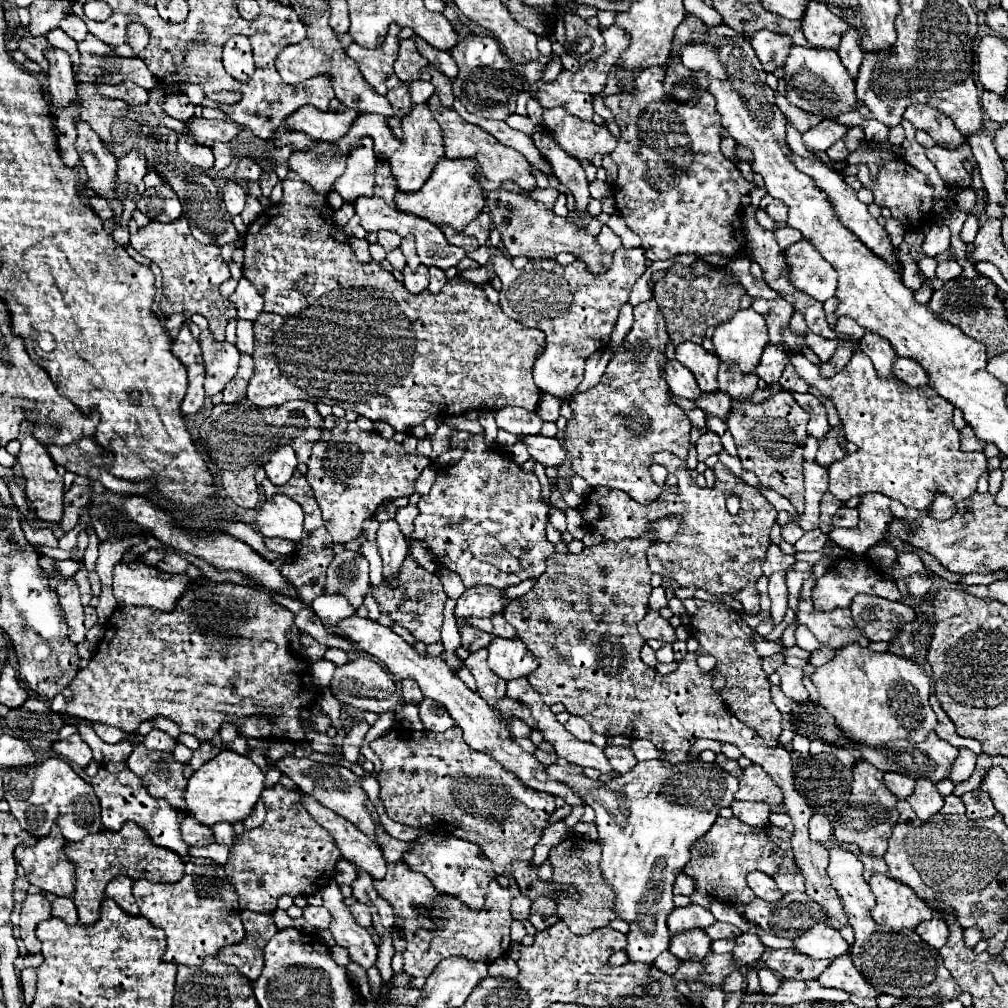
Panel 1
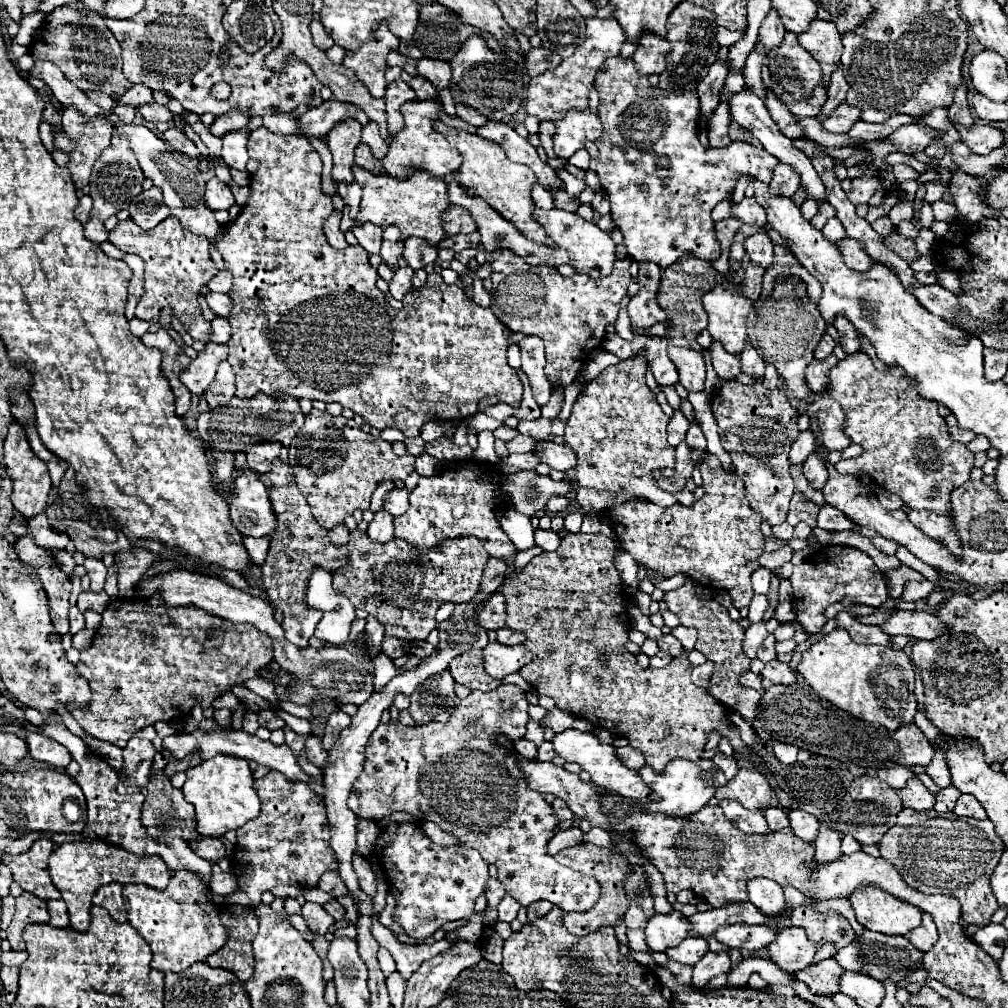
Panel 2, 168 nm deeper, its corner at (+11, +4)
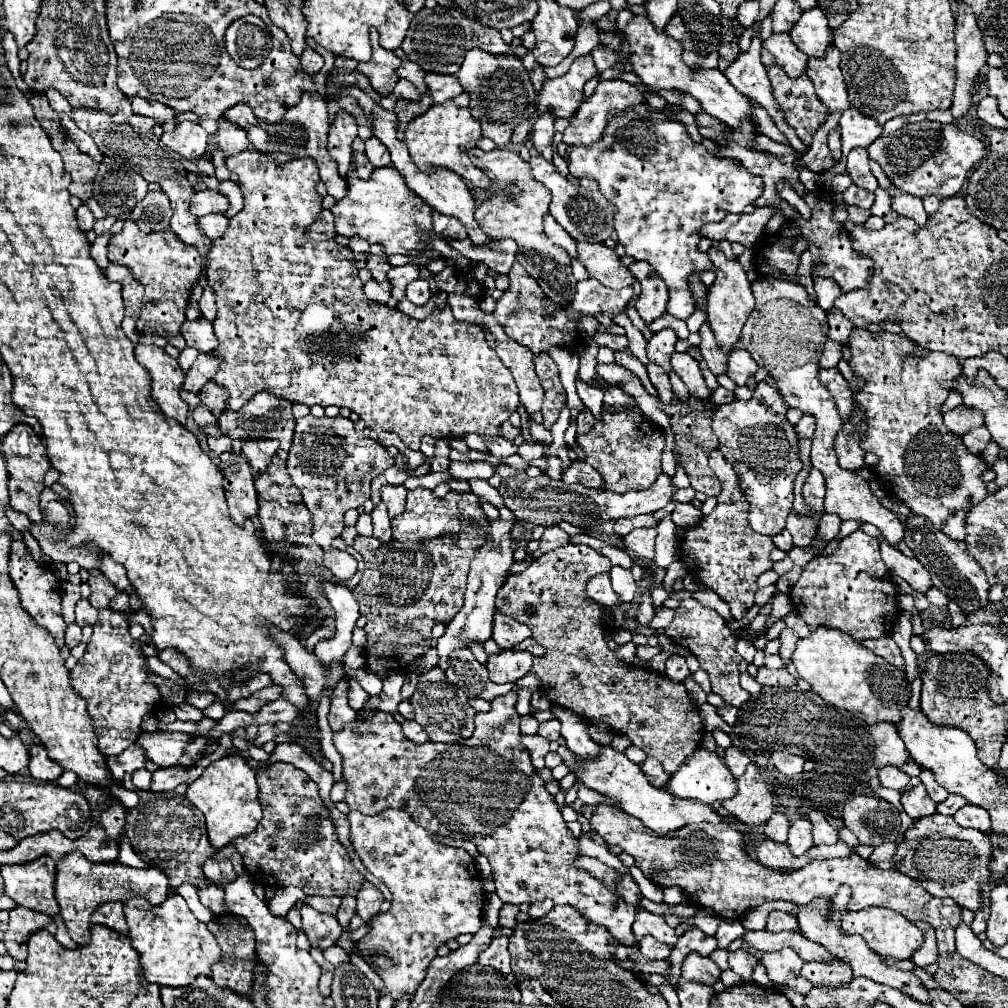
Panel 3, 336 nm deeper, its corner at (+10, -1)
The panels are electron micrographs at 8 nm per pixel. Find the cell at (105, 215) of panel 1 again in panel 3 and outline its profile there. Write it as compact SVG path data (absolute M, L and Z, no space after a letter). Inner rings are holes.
M81 205L81 207L77 209L77 221L79 221L79 229L81 229L81 231L91 231L91 229L93 229L95 217L93 217L93 213L89 211L87 205Z

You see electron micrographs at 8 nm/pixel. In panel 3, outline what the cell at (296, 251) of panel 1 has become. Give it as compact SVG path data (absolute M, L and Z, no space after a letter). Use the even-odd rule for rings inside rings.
M247 149L247 151L241 151L239 155L225 157L225 165L229 171L239 175L239 187L241 187L241 193L245 199L245 207L239 215L235 215L229 221L227 231L219 239L213 241L213 247L207 255L205 273L207 273L209 287L215 291L215 301L217 301L217 319L213 321L213 327L215 327L215 335L217 335L219 345L213 351L213 355L221 359L221 367L215 373L213 381L227 389L227 393L229 393L227 409L231 409L231 411L241 409L259 391L267 391L267 393L273 393L281 399L291 401L291 403L303 403L307 407L311 407L311 405L347 407L353 413L357 413L359 419L363 419L365 425L369 429L373 429L375 433L381 433L381 431L397 433L399 439L415 451L419 451L419 441L425 435L431 435L435 439L455 439L455 437L463 437L467 433L477 433L479 437L497 437L499 435L499 427L511 417L513 411L517 411L519 395L517 395L517 387L515 387L511 373L507 373L507 367L503 367L499 357L487 345L485 333L477 325L455 321L449 307L435 309L427 319L417 321L417 319L401 313L399 309L391 309L387 305L367 301L367 297L363 293L363 283L357 277L359 271L355 267L351 251L343 245L337 245L335 241L315 243L315 241L305 239L307 225L311 225L315 221L315 217L319 217L319 213L321 213L321 195L315 189L315 185L319 181L319 169L313 159L309 159L309 157L307 159L291 159L283 167L277 167L273 163L273 155L265 155L265 153ZM303 327L329 327L329 331L321 333L321 335L309 335L309 333L303 333Z

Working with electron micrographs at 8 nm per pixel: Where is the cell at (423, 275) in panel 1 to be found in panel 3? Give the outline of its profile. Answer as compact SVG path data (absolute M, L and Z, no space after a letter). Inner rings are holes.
M401 265L401 267L391 267L391 271L387 273L387 281L391 283L391 297L401 301L405 297L405 289L411 281L415 281L419 277L419 267L417 265Z

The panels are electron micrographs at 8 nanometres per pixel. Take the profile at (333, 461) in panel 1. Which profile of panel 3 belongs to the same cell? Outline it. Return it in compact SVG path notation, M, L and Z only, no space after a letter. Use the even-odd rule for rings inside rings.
M307 415L297 419L287 469L313 515L313 539L317 545L327 549L331 541L341 535L345 527L345 511L361 507L369 499L371 479L393 465L395 459L387 453L387 449L375 439L359 437L353 423L345 417L317 419Z

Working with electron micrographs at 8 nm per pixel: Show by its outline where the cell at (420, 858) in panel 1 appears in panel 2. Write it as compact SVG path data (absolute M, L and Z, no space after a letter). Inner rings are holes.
M390 824L382 828L374 852L382 862L386 880L400 892L394 918L412 938L432 936L450 920L468 920L474 914L476 898L490 880L488 864L476 850L438 846L414 824Z

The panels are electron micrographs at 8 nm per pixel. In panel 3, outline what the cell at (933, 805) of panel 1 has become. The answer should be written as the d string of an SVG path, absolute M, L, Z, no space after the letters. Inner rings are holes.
M917 785L909 791L905 791L901 797L901 803L911 819L919 819L919 817L935 813L935 803L931 801L931 797L923 785Z

